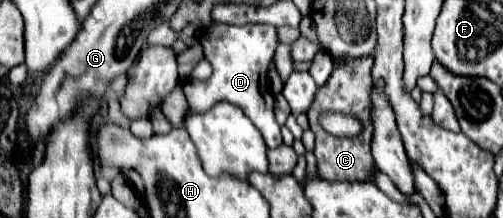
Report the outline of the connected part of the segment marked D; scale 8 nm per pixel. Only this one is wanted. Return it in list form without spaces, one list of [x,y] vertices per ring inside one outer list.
[[[249,23],[243,27],[237,25],[217,25],[211,29],[205,29],[201,33],[201,47],[205,53],[205,59],[213,67],[213,75],[207,81],[199,79],[189,79],[183,85],[187,103],[191,111],[203,113],[211,109],[217,101],[229,101],[237,107],[243,109],[243,113],[253,121],[253,125],[261,131],[267,147],[275,149],[279,147],[281,141],[281,127],[275,121],[273,115],[273,95],[269,91],[267,83],[267,71],[269,63],[273,61],[277,45],[277,31],[273,25],[259,25],[259,23]]]

